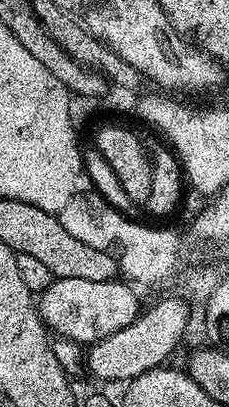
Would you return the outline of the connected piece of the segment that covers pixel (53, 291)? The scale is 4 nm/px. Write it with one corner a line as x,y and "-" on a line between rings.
58,277
39,295
41,319
57,337
66,337
76,345
88,347
107,335
115,335
115,331
123,331
123,327
136,319
143,309
137,302
136,291
132,284
121,279
94,283
92,279

